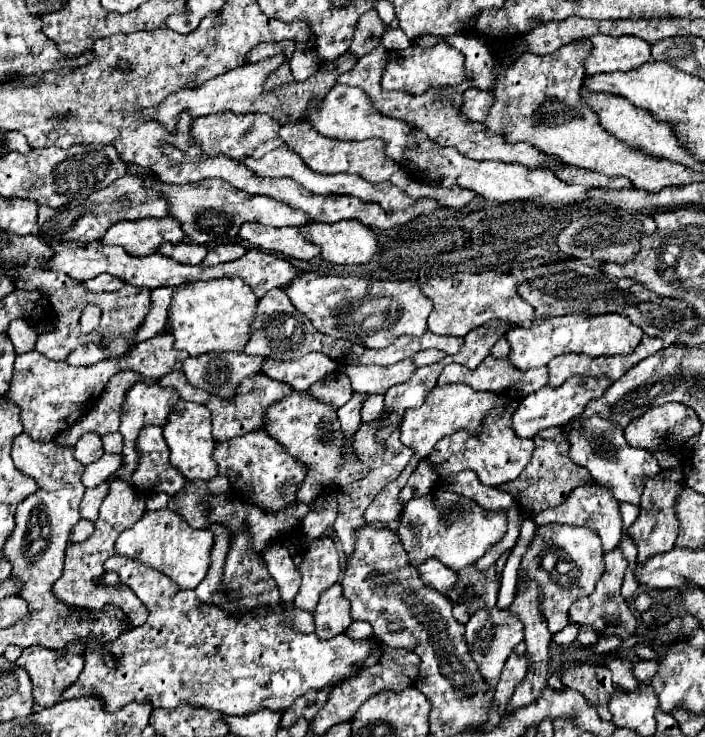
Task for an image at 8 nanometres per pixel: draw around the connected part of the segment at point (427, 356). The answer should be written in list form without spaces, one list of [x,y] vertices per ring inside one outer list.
[[[425,350],[425,352],[415,354],[411,360],[413,360],[413,364],[419,368],[419,366],[435,364],[435,362],[439,362],[439,360],[443,360],[443,358],[445,358],[445,354],[443,354],[443,352],[439,352],[439,350]]]

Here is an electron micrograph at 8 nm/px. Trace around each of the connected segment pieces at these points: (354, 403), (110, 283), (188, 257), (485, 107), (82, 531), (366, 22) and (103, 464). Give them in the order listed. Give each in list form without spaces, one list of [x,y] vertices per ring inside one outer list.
[[[353,394],[351,400],[339,408],[339,420],[341,420],[341,428],[345,434],[345,446],[352,441],[355,430],[361,424],[361,408],[363,408],[363,398],[365,394]]]
[[[97,276],[93,280],[87,280],[85,286],[91,290],[91,292],[113,292],[113,290],[121,290],[123,288],[123,280],[115,278],[115,276]]]
[[[163,242],[157,252],[167,256],[167,258],[173,258],[181,264],[201,264],[201,260],[207,254],[207,248],[201,244],[169,244],[169,242]]]
[[[469,88],[463,92],[463,108],[461,112],[475,122],[483,122],[493,106],[493,92],[483,92],[479,88]]]
[[[81,519],[73,526],[71,536],[69,536],[69,542],[83,542],[83,540],[87,540],[91,534],[93,534],[93,524],[87,522],[85,519]]]
[[[375,10],[365,12],[357,24],[355,36],[353,36],[353,44],[349,48],[349,52],[357,58],[365,56],[367,52],[371,52],[373,48],[377,48],[381,44],[381,36],[385,32],[385,24],[381,22],[381,18],[377,16]]]
[[[103,454],[97,462],[85,466],[83,474],[83,484],[87,488],[95,488],[101,482],[105,482],[111,474],[115,474],[123,464],[123,458],[119,454]]]

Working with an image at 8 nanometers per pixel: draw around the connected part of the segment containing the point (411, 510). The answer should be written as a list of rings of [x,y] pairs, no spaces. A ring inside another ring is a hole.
[[[433,490],[421,498],[409,500],[399,516],[397,528],[397,536],[409,554],[411,566],[419,568],[429,558],[437,558],[455,572],[475,564],[487,552],[487,548],[495,544],[499,536],[503,536],[503,532],[507,532],[505,512],[489,512],[477,506],[477,502],[445,490]]]

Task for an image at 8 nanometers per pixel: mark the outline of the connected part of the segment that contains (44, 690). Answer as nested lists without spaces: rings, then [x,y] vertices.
[[[43,646],[23,648],[23,654],[17,662],[27,668],[35,686],[35,702],[41,708],[55,706],[59,702],[59,696],[63,694],[63,688],[75,682],[79,672],[83,670],[81,654],[61,654]]]

